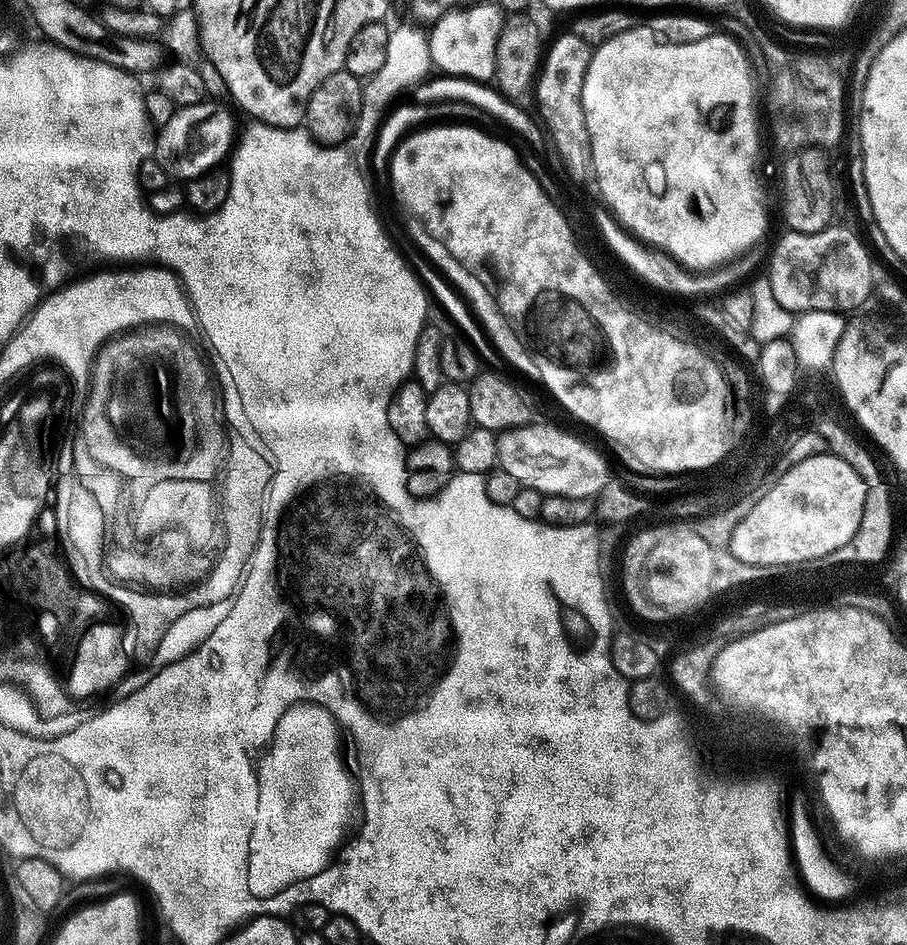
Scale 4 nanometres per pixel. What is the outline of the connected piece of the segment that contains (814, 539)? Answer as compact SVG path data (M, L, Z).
M831 454L823 455L810 456L787 470L754 506L754 510L738 523L733 530L731 543L735 558L752 564L802 563L810 559L820 559L823 555L838 550L838 546L846 546L846 542L854 538L854 530L858 530L858 522L862 522L866 486L862 478L858 478L858 470L854 470L850 462L842 462L842 458Z

